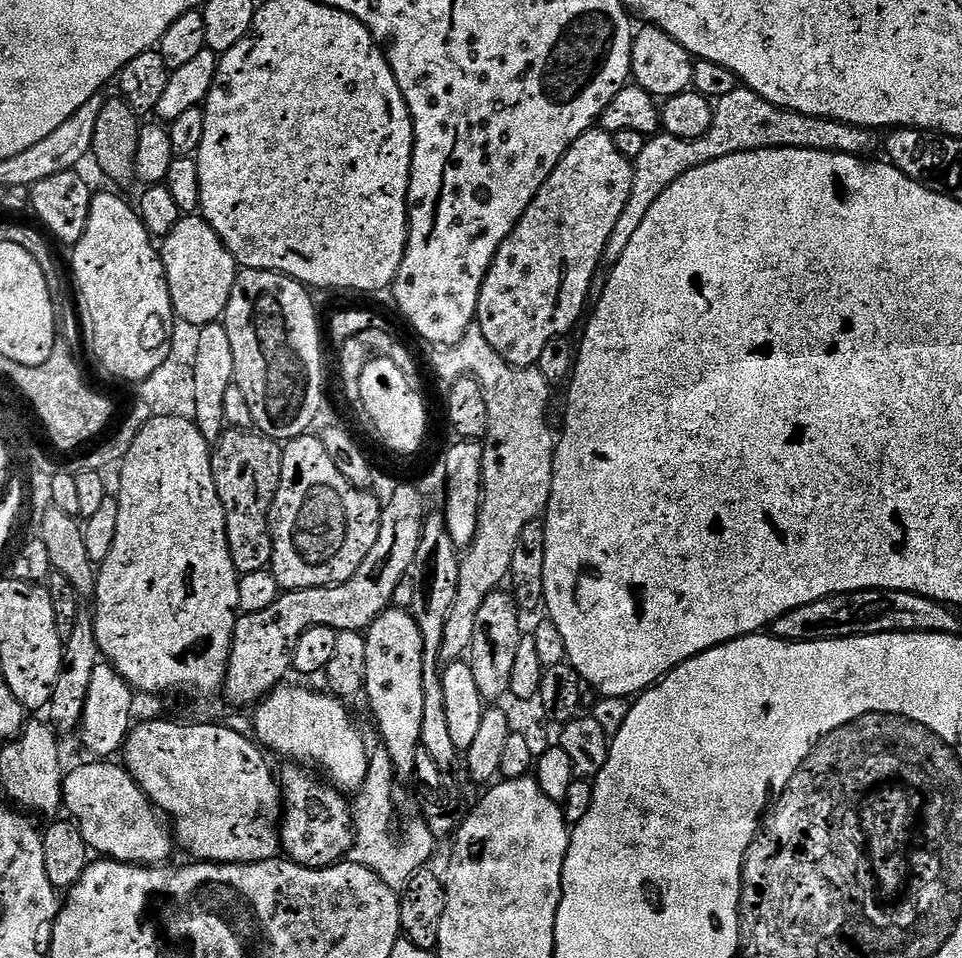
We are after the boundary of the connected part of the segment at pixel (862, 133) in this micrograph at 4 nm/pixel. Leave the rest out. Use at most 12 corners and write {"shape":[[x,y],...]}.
{"shape":[[743,86],[715,101],[716,156],[809,148],[868,158],[879,131],[791,112]]}

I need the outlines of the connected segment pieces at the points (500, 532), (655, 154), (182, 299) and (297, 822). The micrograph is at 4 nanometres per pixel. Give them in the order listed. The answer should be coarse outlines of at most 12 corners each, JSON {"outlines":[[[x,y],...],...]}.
{"outlines":[[[479,330],[436,356],[486,398],[476,536],[457,567],[440,656],[471,649],[552,493],[550,383]],[[653,135],[634,159],[630,198],[604,247],[622,258],[650,206],[704,164],[703,139]],[[203,215],[163,237],[173,313],[200,329],[227,310],[237,262]],[[300,762],[279,769],[287,859],[331,868],[352,849],[352,809]]]}

